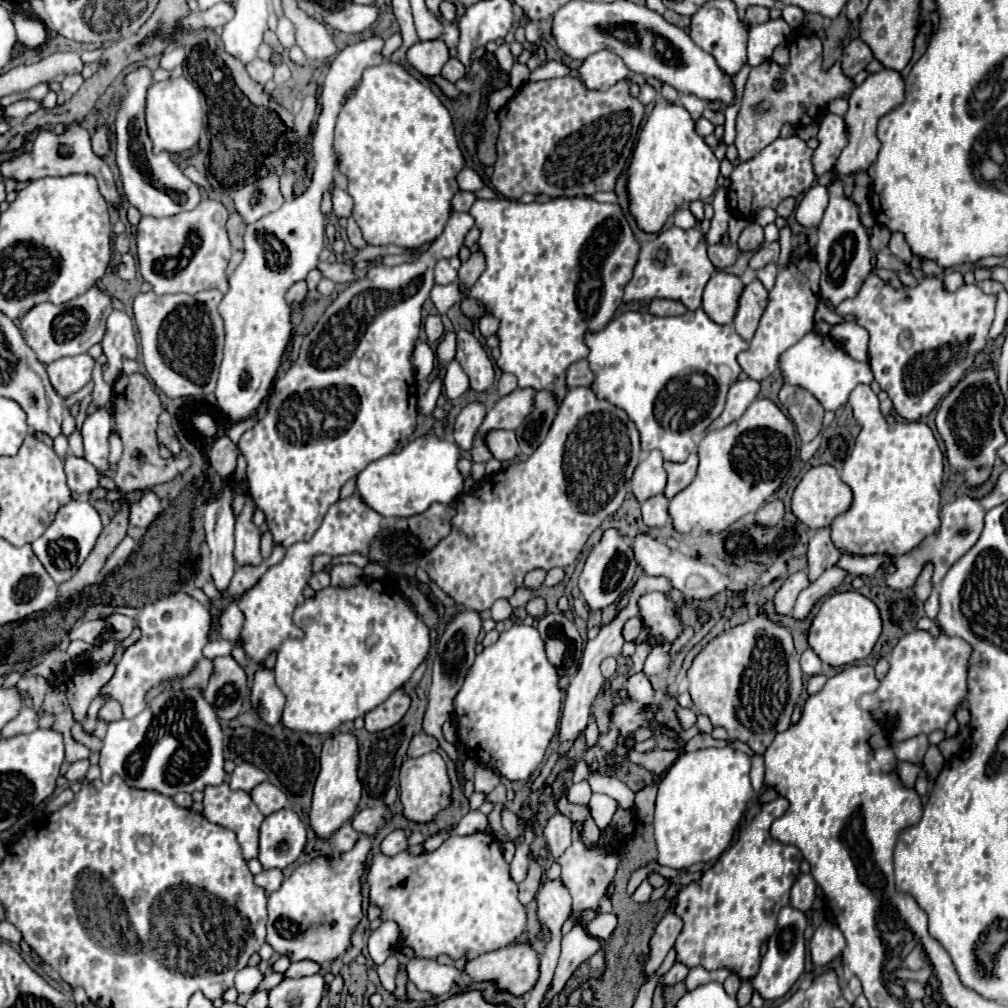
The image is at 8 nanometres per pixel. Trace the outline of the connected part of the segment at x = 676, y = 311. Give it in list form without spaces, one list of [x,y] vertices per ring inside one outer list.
[[[657,298],[649,304],[649,312],[653,316],[679,316],[679,314],[685,314],[687,308],[681,304],[681,302],[675,302],[675,300],[663,300],[663,298]]]

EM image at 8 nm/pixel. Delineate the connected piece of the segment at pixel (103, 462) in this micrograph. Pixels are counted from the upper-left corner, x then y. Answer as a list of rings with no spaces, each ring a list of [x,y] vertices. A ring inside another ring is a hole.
[[[99,408],[97,412],[91,412],[81,426],[85,460],[89,460],[99,470],[99,474],[105,474],[109,468],[107,464],[109,434],[111,434],[111,416],[99,416]]]

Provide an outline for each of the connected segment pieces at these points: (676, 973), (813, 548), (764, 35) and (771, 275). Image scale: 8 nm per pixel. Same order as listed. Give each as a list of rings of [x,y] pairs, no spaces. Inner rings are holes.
[[[675,962],[673,968],[663,976],[663,984],[665,986],[675,986],[677,982],[683,982],[685,976],[687,976],[687,972],[689,972],[689,968],[685,968],[685,964]]]
[[[821,528],[815,532],[815,536],[809,542],[807,550],[809,558],[809,580],[817,580],[827,568],[833,568],[835,562],[841,558],[841,552],[833,546],[829,538],[829,528]]]
[[[783,18],[769,20],[759,26],[749,28],[749,64],[757,66],[771,58],[775,46],[787,42],[791,36],[791,28]]]
[[[767,264],[765,268],[757,270],[757,278],[763,282],[763,286],[765,286],[767,290],[773,288],[773,284],[775,284],[775,276],[777,276],[777,266],[775,266],[775,264]]]

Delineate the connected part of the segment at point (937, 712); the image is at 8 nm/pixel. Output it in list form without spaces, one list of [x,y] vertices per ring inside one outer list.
[[[911,632],[911,634],[907,634],[907,636],[903,636],[901,640],[899,640],[899,644],[893,648],[893,656],[891,656],[891,660],[889,660],[889,664],[891,664],[891,668],[889,668],[889,674],[885,676],[885,680],[881,682],[881,686],[879,686],[879,690],[875,692],[875,694],[869,694],[869,696],[865,696],[863,698],[863,708],[869,708],[869,710],[873,710],[873,714],[875,714],[875,718],[879,720],[879,722],[883,722],[885,726],[887,726],[887,722],[891,722],[891,720],[899,720],[897,722],[897,730],[893,730],[891,734],[889,734],[889,738],[891,738],[891,742],[901,742],[901,740],[905,740],[905,738],[911,738],[911,736],[917,736],[917,734],[931,734],[933,730],[945,730],[945,726],[947,726],[947,720],[953,716],[953,712],[955,712],[955,708],[959,706],[959,702],[961,700],[965,700],[965,696],[967,696],[967,660],[969,660],[969,652],[971,652],[971,648],[969,648],[969,644],[965,642],[965,640],[961,640],[961,638],[949,638],[949,636],[945,636],[943,632],[935,638],[935,636],[931,636],[929,632]]]

